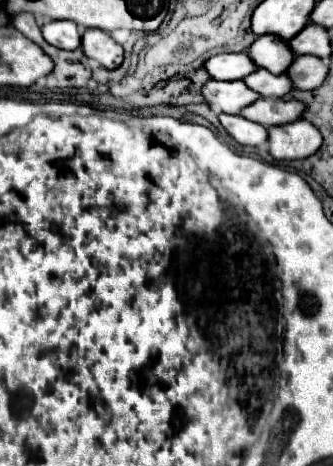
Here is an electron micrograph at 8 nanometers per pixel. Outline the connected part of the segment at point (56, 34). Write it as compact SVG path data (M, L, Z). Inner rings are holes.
M49 20L43 26L43 38L63 50L75 50L81 44L81 34L77 24L71 20Z

